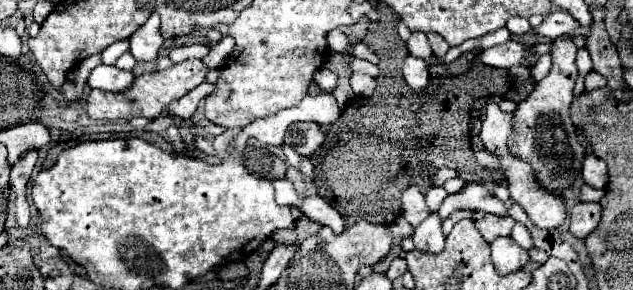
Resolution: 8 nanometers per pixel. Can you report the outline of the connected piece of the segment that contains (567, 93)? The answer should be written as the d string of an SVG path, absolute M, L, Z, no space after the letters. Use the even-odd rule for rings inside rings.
M560 36L550 44L534 45L534 60L536 62L543 54L552 56L552 68L550 74L540 80L534 88L534 92L518 104L516 108L516 136L508 142L512 154L528 160L540 184L554 192L566 192L568 186L572 186L576 172L582 168L584 160L584 148L576 140L574 124L570 120L570 104L574 100L574 84L578 76L576 68L576 46L572 42L572 36Z

